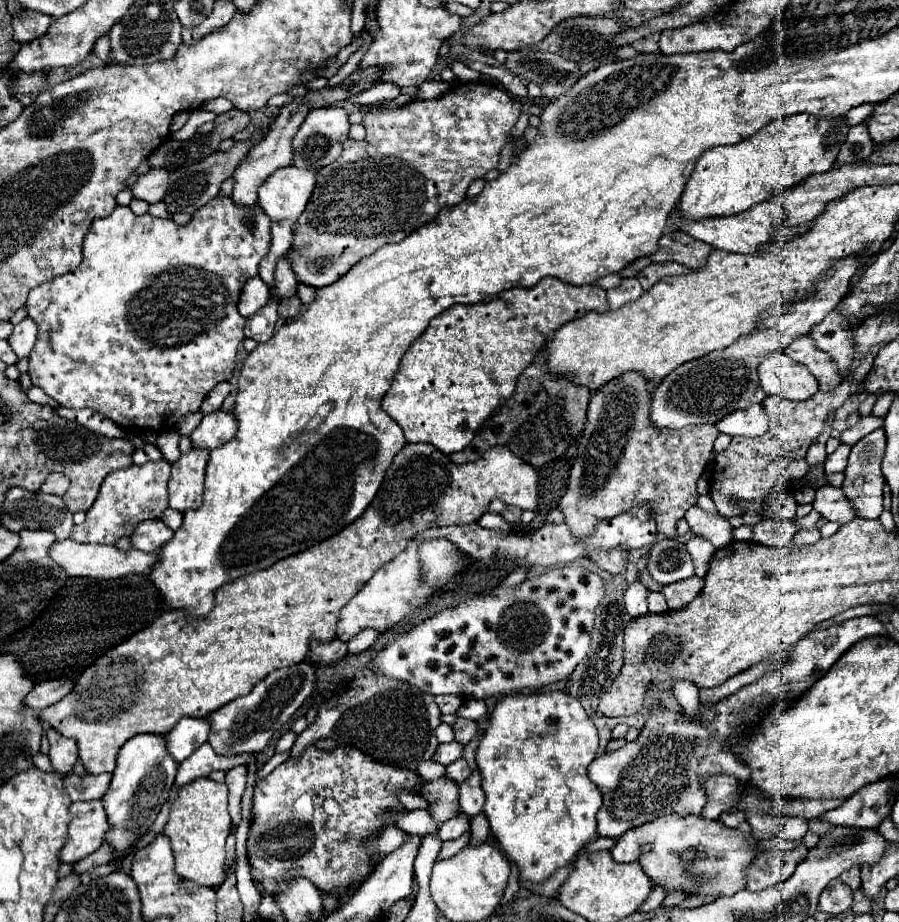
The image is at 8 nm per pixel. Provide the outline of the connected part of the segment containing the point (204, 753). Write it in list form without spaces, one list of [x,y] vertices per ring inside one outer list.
[[[203,744],[199,746],[181,766],[179,766],[179,772],[177,772],[177,778],[175,778],[175,784],[173,784],[173,790],[171,790],[171,796],[175,794],[175,790],[181,786],[181,784],[187,784],[195,778],[201,778],[201,776],[209,776],[209,772],[213,770],[225,770],[229,766],[235,766],[235,764],[243,764],[245,760],[243,758],[225,758],[225,756],[213,756],[213,750],[209,744]]]

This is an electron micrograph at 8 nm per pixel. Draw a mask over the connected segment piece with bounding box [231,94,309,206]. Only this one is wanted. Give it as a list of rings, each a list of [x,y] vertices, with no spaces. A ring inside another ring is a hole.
[[[297,94],[297,96],[293,96],[291,104],[285,104],[285,108],[281,106],[281,112],[273,118],[273,122],[267,128],[265,136],[249,150],[247,158],[243,158],[243,162],[237,166],[237,170],[233,174],[235,186],[233,186],[233,194],[231,194],[231,200],[237,206],[253,206],[257,202],[257,188],[265,182],[265,178],[271,172],[291,164],[291,156],[293,156],[291,140],[295,136],[295,130],[299,130],[299,126],[303,124],[305,116],[309,114],[307,110],[303,110],[303,98],[305,98],[305,94]]]

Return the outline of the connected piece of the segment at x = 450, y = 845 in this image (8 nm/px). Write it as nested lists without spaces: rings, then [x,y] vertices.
[[[469,829],[457,840],[452,840],[451,842],[443,842],[441,846],[441,850],[437,855],[437,859],[439,860],[444,858],[449,858],[459,852],[463,847],[466,846],[467,842],[471,837],[471,829]]]

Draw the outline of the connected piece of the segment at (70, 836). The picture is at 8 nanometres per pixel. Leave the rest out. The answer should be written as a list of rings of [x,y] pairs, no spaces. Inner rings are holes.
[[[99,800],[71,802],[71,822],[67,832],[67,846],[59,852],[61,864],[73,864],[101,846],[103,834],[109,830],[105,808]]]

